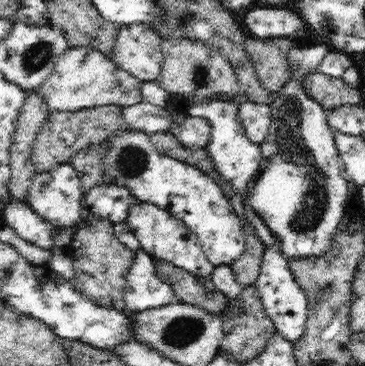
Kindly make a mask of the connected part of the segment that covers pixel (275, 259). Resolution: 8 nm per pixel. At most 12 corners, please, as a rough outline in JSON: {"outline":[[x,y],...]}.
{"outline":[[266,247],[259,279],[264,311],[293,345],[308,300],[282,252]]}

